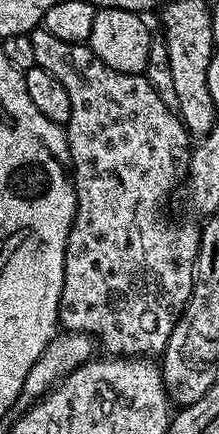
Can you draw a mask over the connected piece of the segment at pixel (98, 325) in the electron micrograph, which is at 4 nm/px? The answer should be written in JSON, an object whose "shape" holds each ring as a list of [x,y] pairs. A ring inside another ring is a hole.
{"shape":[[[41,26],[34,29],[29,33],[30,41],[32,42],[32,50],[36,53],[37,67],[48,70],[48,74],[52,74],[52,78],[57,78],[60,82],[60,86],[64,86],[64,90],[68,90],[68,102],[72,102],[72,114],[70,115],[70,121],[64,125],[66,129],[66,141],[70,147],[70,163],[69,167],[72,169],[72,179],[74,182],[74,193],[76,194],[76,214],[74,215],[74,221],[70,227],[70,233],[68,234],[68,242],[66,243],[66,261],[64,262],[64,286],[62,287],[62,293],[60,294],[60,306],[58,307],[58,323],[67,332],[86,332],[90,336],[94,337],[95,341],[99,345],[102,344],[107,349],[105,350],[110,354],[121,354],[124,356],[136,356],[141,357],[145,354],[147,357],[154,358],[162,353],[166,348],[168,338],[172,334],[174,329],[174,322],[176,317],[184,310],[184,306],[188,302],[190,297],[190,291],[192,290],[192,282],[194,281],[194,263],[198,257],[198,237],[200,235],[199,225],[193,224],[190,220],[173,220],[172,217],[166,213],[166,199],[174,192],[174,187],[178,184],[178,179],[183,179],[184,173],[187,171],[190,162],[190,153],[192,151],[192,136],[187,132],[186,125],[182,123],[182,117],[178,115],[175,109],[169,108],[167,104],[162,101],[160,94],[153,86],[150,85],[149,80],[145,75],[137,72],[121,72],[120,70],[112,70],[112,66],[108,66],[104,62],[100,62],[100,58],[96,58],[96,54],[86,44],[73,44],[72,42],[60,42],[60,38],[55,38],[54,35],[48,34],[48,30]]]}

